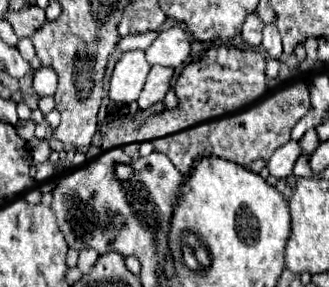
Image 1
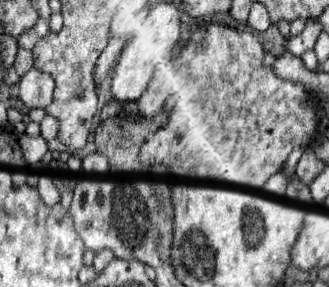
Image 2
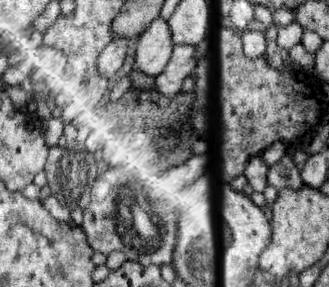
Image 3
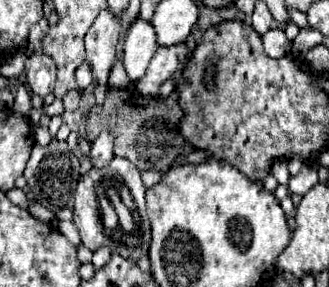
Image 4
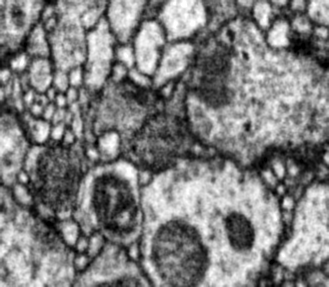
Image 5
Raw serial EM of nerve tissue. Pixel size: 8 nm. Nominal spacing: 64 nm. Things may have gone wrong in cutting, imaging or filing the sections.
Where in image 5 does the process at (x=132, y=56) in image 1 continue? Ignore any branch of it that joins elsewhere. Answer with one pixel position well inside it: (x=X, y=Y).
(x=150, y=40)

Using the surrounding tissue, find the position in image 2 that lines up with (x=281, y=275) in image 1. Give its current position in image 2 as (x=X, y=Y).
(x=289, y=272)

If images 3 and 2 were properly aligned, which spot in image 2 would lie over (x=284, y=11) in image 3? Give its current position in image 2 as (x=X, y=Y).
(x=301, y=13)

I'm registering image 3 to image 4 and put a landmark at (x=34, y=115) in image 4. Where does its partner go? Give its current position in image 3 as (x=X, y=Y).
(x=48, y=115)

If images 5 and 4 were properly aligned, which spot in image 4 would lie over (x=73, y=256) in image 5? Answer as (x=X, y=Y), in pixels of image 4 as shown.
(x=78, y=259)

